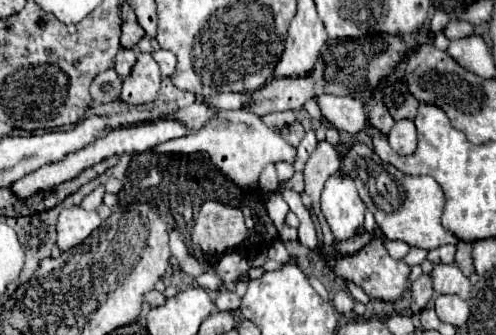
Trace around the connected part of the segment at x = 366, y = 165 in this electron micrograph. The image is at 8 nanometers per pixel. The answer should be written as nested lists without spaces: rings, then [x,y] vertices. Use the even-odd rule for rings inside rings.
[[[356,143],[348,149],[348,153],[340,161],[340,173],[354,179],[360,199],[374,213],[376,223],[386,239],[400,239],[410,247],[420,249],[436,249],[440,245],[458,243],[458,237],[442,227],[442,207],[444,207],[444,191],[432,177],[412,177],[404,175],[390,163],[380,161],[380,157],[364,143]],[[366,179],[374,181],[374,191]]]

